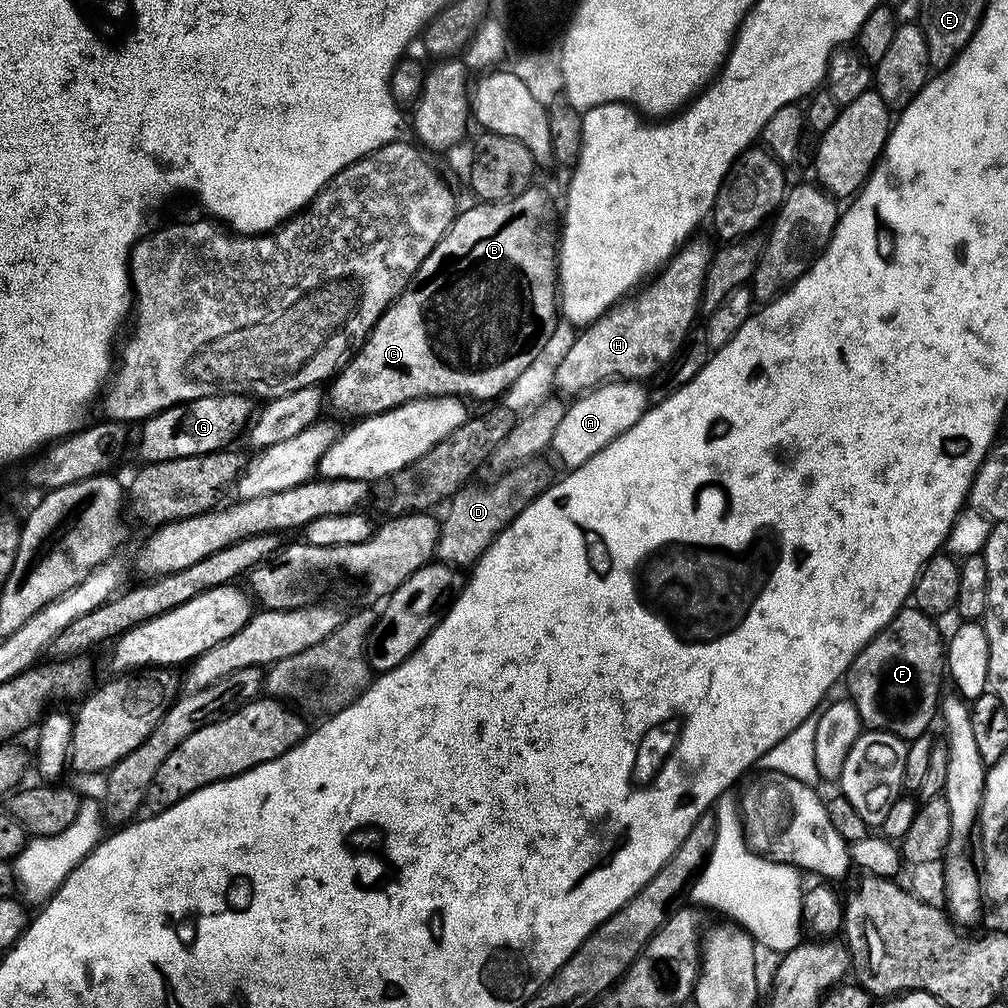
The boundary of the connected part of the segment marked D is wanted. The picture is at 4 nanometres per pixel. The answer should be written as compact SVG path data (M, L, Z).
M538 462L517 464L503 475L497 475L492 480L493 484L488 484L485 488L465 486L452 496L447 505L448 513L442 516L440 541L436 547L435 559L453 566L475 565L480 555L496 541L502 529L509 528L514 518L522 514L524 507L548 487L548 468L544 464L536 463Z

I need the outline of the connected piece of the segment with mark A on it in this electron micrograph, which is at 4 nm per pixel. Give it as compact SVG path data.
M617 380L601 384L600 387L575 397L565 407L562 422L558 430L554 430L551 451L556 451L556 456L565 464L565 469L582 466L587 460L594 458L598 450L614 442L614 438L630 430L630 426L637 424L649 407L650 401L643 383Z

